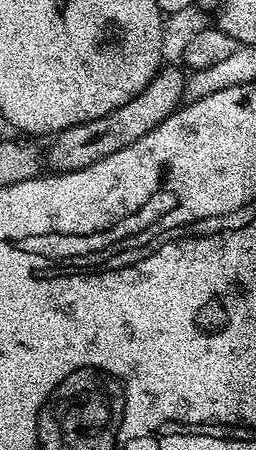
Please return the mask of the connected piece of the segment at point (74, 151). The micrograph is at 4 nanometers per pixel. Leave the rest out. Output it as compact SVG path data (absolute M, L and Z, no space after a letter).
M160 68L159 74L149 82L145 91L138 93L129 103L117 107L117 111L109 111L109 115L101 115L97 119L89 119L80 125L54 134L50 138L51 146L45 149L45 165L56 173L81 171L81 167L89 167L105 155L114 155L116 151L125 151L129 143L137 143L141 135L149 135L157 123L161 123L170 113L174 113L184 100L183 88L187 85L184 70Z

